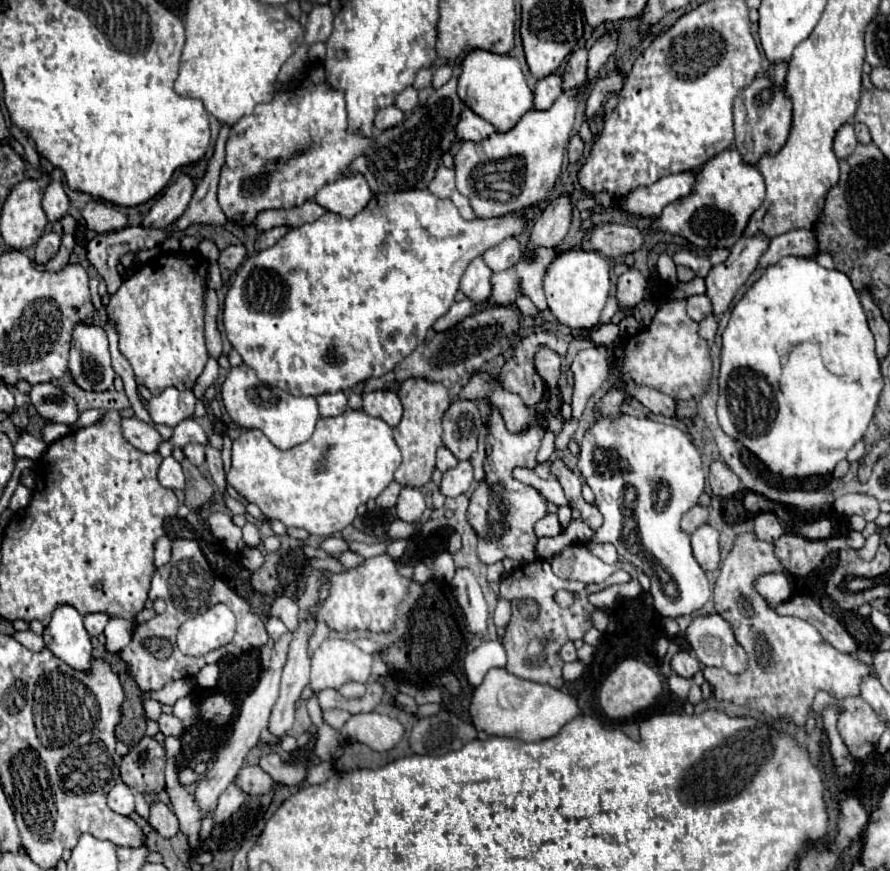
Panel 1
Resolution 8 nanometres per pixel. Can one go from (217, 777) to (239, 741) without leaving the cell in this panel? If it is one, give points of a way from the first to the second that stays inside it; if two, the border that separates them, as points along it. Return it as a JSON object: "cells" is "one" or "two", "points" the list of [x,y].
{"cells":"one","points":[[229,759]]}

